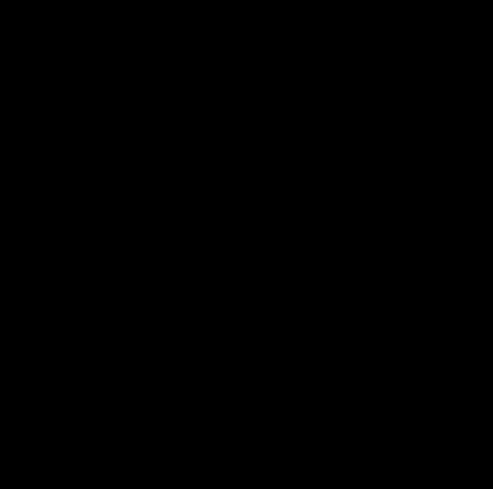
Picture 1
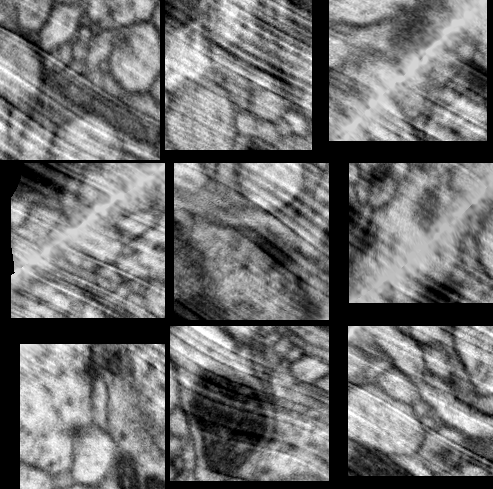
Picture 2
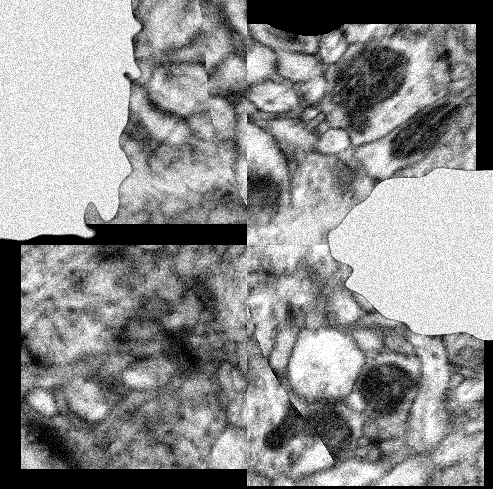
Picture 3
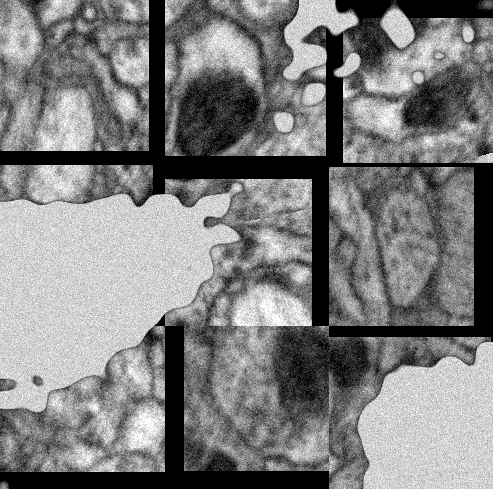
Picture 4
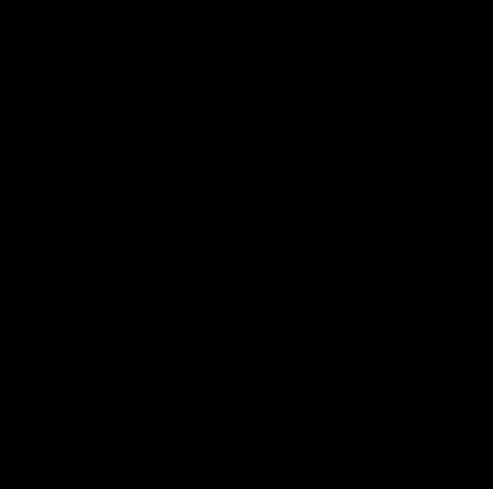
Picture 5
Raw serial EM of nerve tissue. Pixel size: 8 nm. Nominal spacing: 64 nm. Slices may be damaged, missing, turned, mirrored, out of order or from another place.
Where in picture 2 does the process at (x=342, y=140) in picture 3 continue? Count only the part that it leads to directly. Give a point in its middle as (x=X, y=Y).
(x=306, y=370)

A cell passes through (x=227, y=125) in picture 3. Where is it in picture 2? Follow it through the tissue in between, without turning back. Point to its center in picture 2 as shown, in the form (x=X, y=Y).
(x=138, y=51)

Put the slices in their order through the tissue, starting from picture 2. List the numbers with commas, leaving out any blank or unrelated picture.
2, 4, 3

